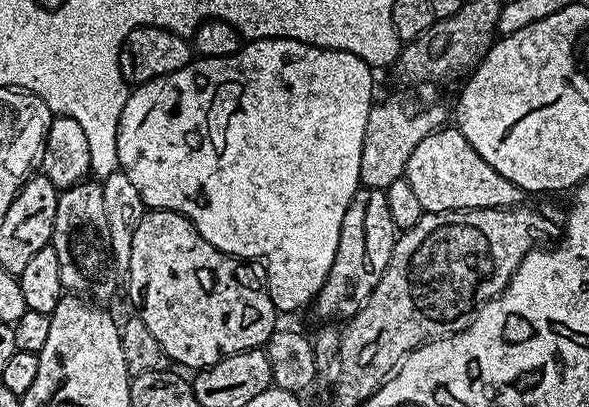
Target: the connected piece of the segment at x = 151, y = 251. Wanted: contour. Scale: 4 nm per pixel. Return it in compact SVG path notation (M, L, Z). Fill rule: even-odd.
M148 209L142 215L142 223L138 223L138 231L134 231L134 247L130 247L130 267L126 270L126 277L128 277L128 297L132 300L133 307L136 308L133 310L142 319L142 323L146 323L146 327L150 327L154 339L158 339L158 343L162 343L162 351L166 351L169 362L176 364L177 361L178 364L192 369L191 371L205 369L218 363L223 357L229 357L247 349L264 347L271 339L272 333L278 328L278 322L276 322L278 314L268 294L268 283L263 268L259 264L249 263L239 257L231 257L229 253L218 251L218 247L214 247L210 243L206 243L206 239L202 239L202 235L196 230L194 223L190 223L190 219L169 209Z

